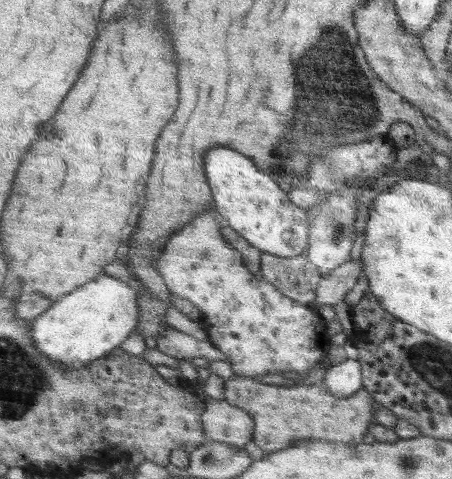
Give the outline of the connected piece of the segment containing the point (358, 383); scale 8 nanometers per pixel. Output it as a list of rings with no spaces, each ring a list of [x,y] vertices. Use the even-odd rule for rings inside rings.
[[[344,359],[327,368],[324,383],[328,390],[338,398],[352,396],[363,388],[362,367],[358,359]]]

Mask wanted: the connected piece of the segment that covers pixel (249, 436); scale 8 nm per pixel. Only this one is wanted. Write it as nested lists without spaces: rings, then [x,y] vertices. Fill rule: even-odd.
[[[225,398],[208,401],[204,422],[208,438],[212,437],[238,448],[253,440],[254,419],[246,410]]]

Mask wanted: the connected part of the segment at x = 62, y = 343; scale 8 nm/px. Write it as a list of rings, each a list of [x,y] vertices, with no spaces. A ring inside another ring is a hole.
[[[104,273],[104,276],[98,280],[93,280],[90,284],[80,287],[77,291],[55,302],[50,310],[31,322],[33,341],[53,360],[53,364],[67,368],[84,368],[120,349],[130,335],[136,332],[141,322],[140,293],[130,284]]]

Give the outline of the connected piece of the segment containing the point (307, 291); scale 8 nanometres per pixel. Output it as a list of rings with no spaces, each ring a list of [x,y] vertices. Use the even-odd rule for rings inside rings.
[[[266,253],[261,257],[259,270],[264,280],[277,285],[287,297],[300,304],[315,306],[315,288],[318,288],[322,274],[305,255],[286,258]]]

